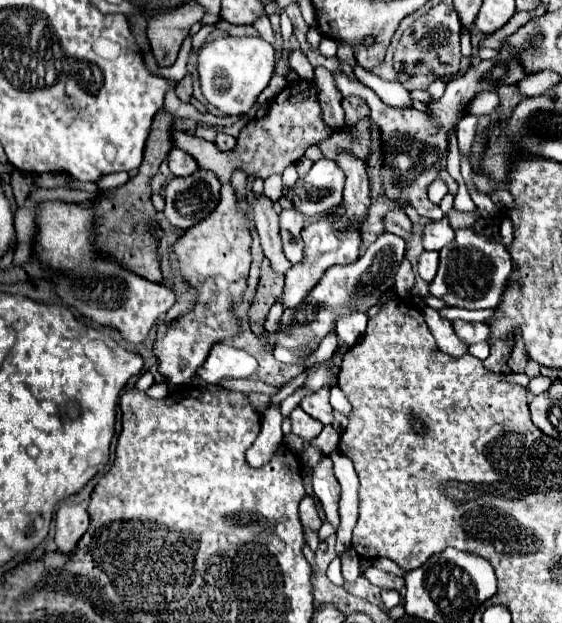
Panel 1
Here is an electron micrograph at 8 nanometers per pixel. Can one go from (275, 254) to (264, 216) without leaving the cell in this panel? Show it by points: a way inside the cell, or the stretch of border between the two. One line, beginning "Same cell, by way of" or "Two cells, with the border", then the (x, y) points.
Same cell, by way of (269, 249)

